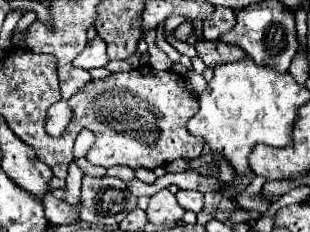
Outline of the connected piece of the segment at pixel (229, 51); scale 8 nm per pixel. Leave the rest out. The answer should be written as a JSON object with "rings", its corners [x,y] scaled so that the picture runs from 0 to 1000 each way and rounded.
{"rings":[[[671,168],[639,177],[632,220],[639,220],[639,246],[677,297],[690,297],[697,280],[716,280],[735,263],[768,263],[768,254],[794,246],[794,228],[774,203],[755,203],[755,194],[716,185],[716,177],[671,177]]]}

